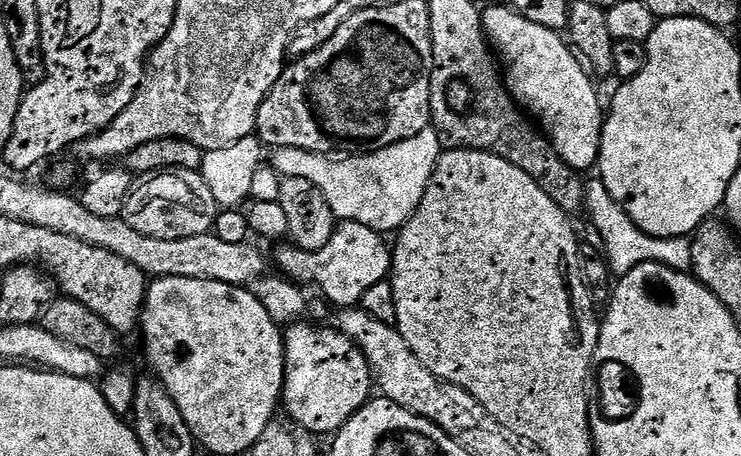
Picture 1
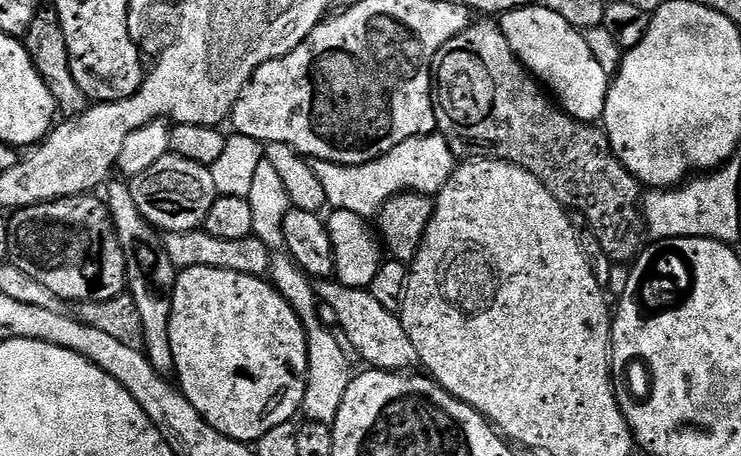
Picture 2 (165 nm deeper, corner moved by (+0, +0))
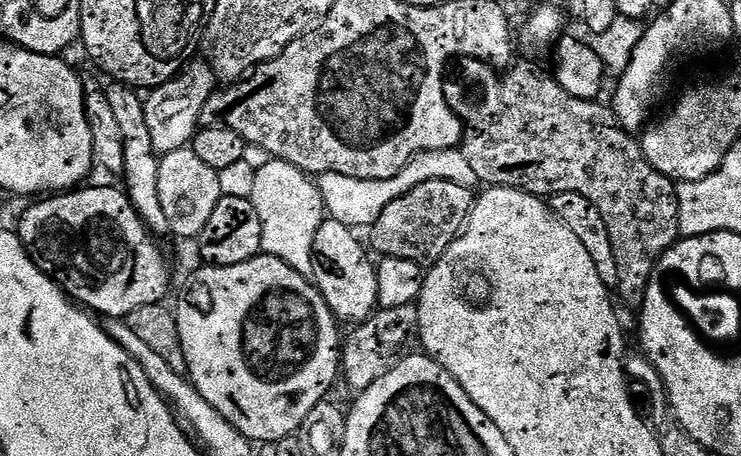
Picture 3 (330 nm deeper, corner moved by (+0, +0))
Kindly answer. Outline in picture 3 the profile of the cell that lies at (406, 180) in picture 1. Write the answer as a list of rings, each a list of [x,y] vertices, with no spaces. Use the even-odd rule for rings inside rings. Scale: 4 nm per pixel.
[[[451,148],[446,151],[420,152],[394,178],[375,180],[373,175],[357,175],[348,178],[346,173],[334,174],[322,172],[318,176],[318,187],[327,215],[333,220],[347,224],[353,230],[367,229],[394,202],[394,198],[402,198],[414,186],[428,181],[450,181],[458,186],[475,189],[480,184],[478,174],[474,174],[470,162],[466,162],[461,149]]]

